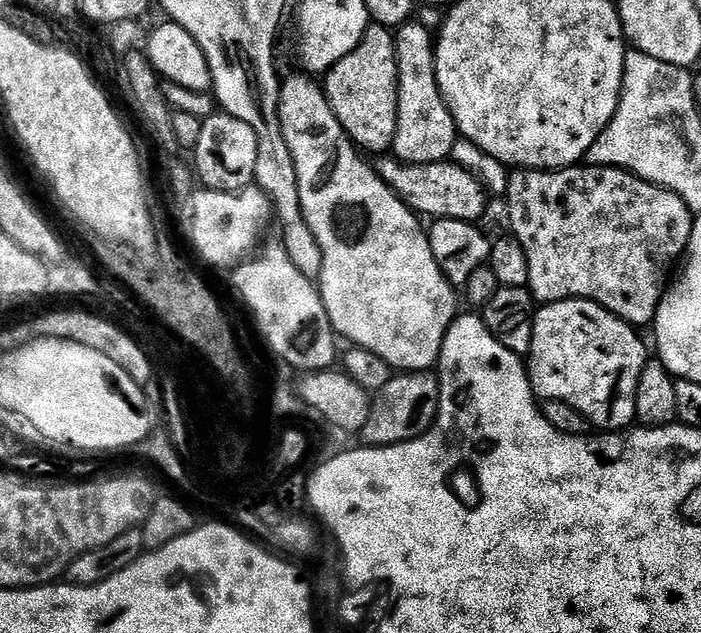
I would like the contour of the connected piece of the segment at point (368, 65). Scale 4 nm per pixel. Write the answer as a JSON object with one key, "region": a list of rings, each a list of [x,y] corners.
{"region":[[[375,22],[369,23],[362,42],[358,42],[358,46],[328,69],[323,77],[324,95],[328,97],[338,122],[348,139],[365,153],[387,153],[392,147],[398,126],[399,81],[393,29]]]}

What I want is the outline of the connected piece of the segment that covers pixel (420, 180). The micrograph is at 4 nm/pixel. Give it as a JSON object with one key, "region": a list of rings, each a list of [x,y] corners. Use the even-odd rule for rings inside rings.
{"region":[[[389,158],[378,164],[378,171],[380,177],[392,187],[392,191],[421,217],[476,222],[488,208],[490,196],[480,177],[451,159],[439,160],[433,164],[405,164],[395,158]]]}

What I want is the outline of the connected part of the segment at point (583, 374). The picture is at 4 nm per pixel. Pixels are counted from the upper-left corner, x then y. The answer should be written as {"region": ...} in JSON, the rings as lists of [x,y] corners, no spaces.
{"region":[[[559,300],[553,304],[537,307],[536,319],[532,322],[532,346],[530,349],[532,364],[530,360],[527,365],[528,376],[532,380],[532,386],[537,397],[541,401],[557,400],[574,410],[578,410],[595,429],[607,430],[608,432],[618,432],[627,429],[636,420],[636,391],[640,385],[640,379],[644,373],[644,365],[646,363],[644,344],[640,341],[640,336],[636,332],[639,331],[633,325],[628,324],[622,318],[618,318],[609,308],[603,308],[602,305],[594,303],[593,300]]]}

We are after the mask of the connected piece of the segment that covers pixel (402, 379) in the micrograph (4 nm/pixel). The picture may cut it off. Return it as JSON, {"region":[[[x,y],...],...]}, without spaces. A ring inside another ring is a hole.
{"region":[[[425,370],[395,375],[375,395],[367,424],[360,431],[361,441],[371,447],[388,447],[412,440],[435,421],[438,399],[439,379],[435,373]]]}

